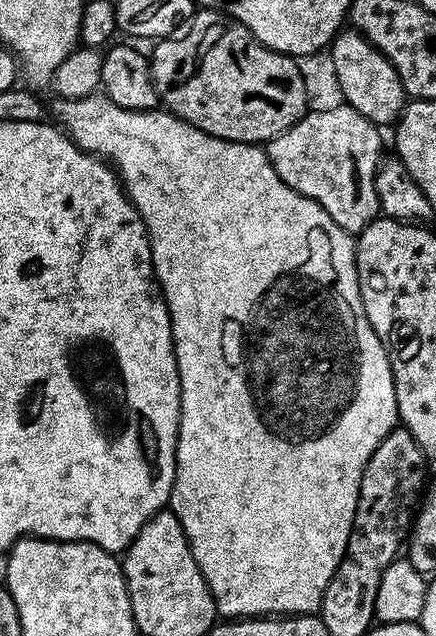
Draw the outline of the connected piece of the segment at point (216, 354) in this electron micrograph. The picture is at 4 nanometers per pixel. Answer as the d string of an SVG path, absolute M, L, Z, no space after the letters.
M94 94L83 97L80 100L62 99L57 108L61 115L60 127L67 130L67 135L74 144L80 146L84 152L92 152L94 156L101 157L108 162L119 173L119 179L125 189L125 195L135 206L135 210L143 218L145 229L149 235L149 245L153 255L153 272L157 275L157 283L161 286L161 292L165 295L165 301L169 307L169 317L173 327L173 349L177 359L177 369L181 379L181 425L177 428L177 477L173 479L173 489L169 495L168 507L179 518L179 522L185 531L185 537L189 543L191 554L211 590L213 600L217 604L217 615L221 618L288 618L291 616L303 616L313 614L320 609L321 599L335 574L335 570L345 558L347 542L351 538L353 529L353 519L357 509L357 499L359 498L359 486L363 478L363 470L375 454L375 446L387 438L387 434L392 428L398 427L399 417L397 415L397 399L395 398L395 386L393 385L393 371L389 365L387 354L383 350L383 342L379 342L375 330L371 330L371 322L367 322L367 314L363 310L363 298L359 294L359 278L357 277L357 249L355 240L350 233L344 232L319 206L316 200L310 200L306 196L300 196L287 182L275 174L275 170L269 161L269 153L264 147L255 144L240 144L231 142L223 138L209 136L203 130L191 126L186 120L173 115L168 110L150 110L148 112L132 112L123 106L115 106L115 102L108 100L103 94Z

